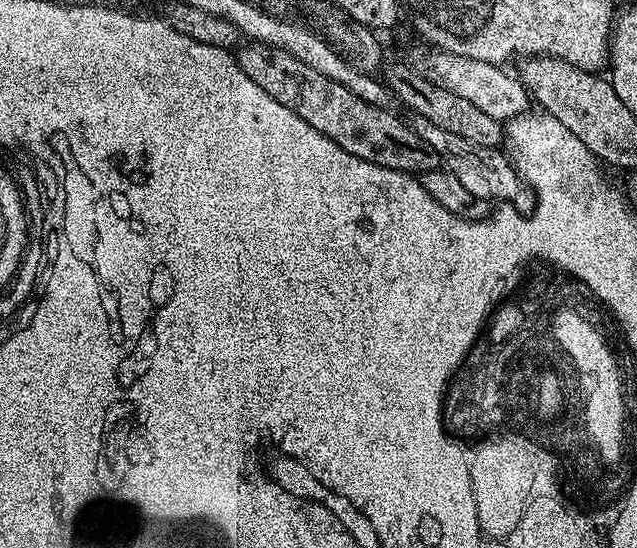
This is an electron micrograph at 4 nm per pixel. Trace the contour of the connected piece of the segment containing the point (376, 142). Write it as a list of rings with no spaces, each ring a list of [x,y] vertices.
[[[246,42],[237,49],[236,59],[240,70],[244,70],[244,74],[248,74],[248,78],[252,78],[252,82],[256,82],[256,86],[260,86],[260,90],[264,90],[272,98],[276,98],[276,102],[280,102],[280,106],[288,106],[288,110],[292,110],[292,114],[304,118],[304,122],[308,122],[308,126],[312,126],[312,130],[320,130],[320,134],[324,134],[324,138],[336,142],[336,146],[340,146],[340,150],[348,150],[348,154],[356,154],[356,158],[364,158],[364,162],[372,162],[376,166],[396,170],[400,174],[421,174],[439,167],[440,161],[436,150],[432,150],[432,146],[428,146],[428,142],[424,142],[424,138],[420,138],[420,134],[416,134],[414,127],[407,121],[405,124],[394,113],[394,110],[377,108],[364,102],[364,98],[356,98],[356,94],[352,94],[352,90],[340,86],[340,82],[332,82],[332,78],[324,78],[324,74],[312,70],[312,66],[304,66],[304,62],[300,62],[300,58],[292,58],[292,54],[279,48],[269,48],[266,44]]]

